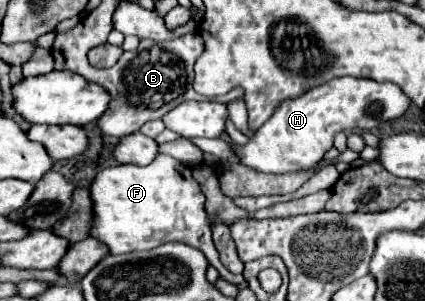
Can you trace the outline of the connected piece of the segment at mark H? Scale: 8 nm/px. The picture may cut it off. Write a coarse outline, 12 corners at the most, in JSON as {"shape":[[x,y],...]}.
{"shape":[[343,76],[281,102],[237,144],[243,166],[313,168],[337,132],[403,116],[391,82]]}

